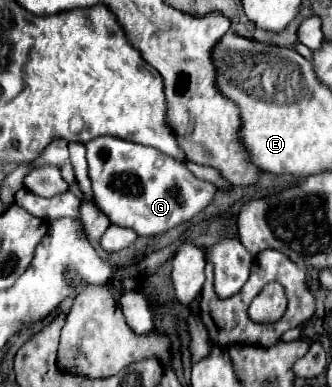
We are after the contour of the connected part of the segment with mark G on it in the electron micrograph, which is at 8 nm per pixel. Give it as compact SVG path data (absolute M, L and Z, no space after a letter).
M100 136L90 140L86 150L94 204L106 214L110 224L130 228L140 236L164 234L188 222L214 200L214 184L198 180L182 162L176 162L156 148L114 136Z

